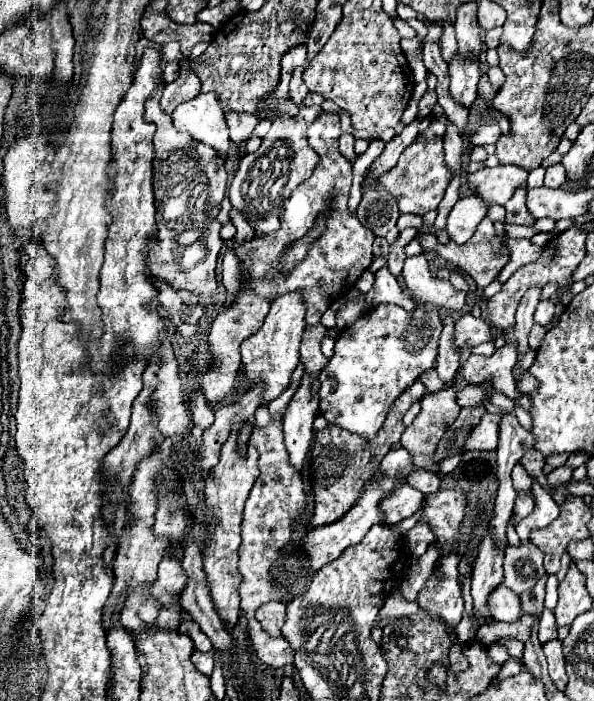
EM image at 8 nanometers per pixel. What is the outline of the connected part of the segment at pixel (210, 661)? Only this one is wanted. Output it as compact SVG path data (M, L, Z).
M193 651L193 665L203 673L203 675L211 675L213 671L213 665L215 665L215 653L213 651L207 651L207 653L201 653L201 651Z

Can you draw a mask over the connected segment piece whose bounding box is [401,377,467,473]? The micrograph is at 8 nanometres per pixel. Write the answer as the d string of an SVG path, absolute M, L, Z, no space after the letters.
M461 377L461 379L455 379L453 381L453 387L449 389L443 389L443 391L437 391L437 401L429 401L429 395L425 395L421 399L421 413L417 415L417 419L413 421L411 427L405 429L405 433L401 435L401 445L413 455L413 461L415 465L423 467L423 469L429 469L429 471L435 471L439 473L439 463L431 461L431 455L437 447L437 441L443 437L443 431L445 431L445 425L451 423L457 413L459 413L459 405L457 405L457 389L463 389L467 385L467 381Z

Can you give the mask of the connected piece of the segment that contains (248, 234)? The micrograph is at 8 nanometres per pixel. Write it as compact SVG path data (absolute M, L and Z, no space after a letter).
M233 208L230 212L230 219L237 229L235 235L236 242L242 244L244 242L251 241L254 235L253 228L249 225L249 223L247 223L245 217L241 215L241 212Z

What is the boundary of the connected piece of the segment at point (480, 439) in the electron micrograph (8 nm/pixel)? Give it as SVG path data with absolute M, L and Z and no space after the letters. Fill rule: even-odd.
M491 413L483 415L479 425L471 431L471 435L465 443L465 449L481 449L481 451L497 449L499 423L501 423L501 415L491 415Z

